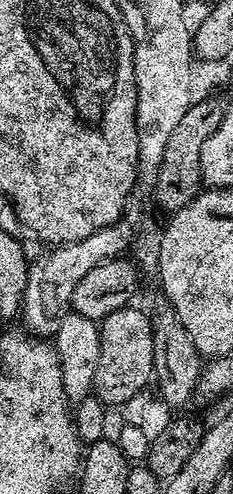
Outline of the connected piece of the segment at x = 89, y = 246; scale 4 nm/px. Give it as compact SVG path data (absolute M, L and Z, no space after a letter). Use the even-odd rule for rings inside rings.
M135 202L128 203L124 213L117 222L97 230L89 238L77 244L61 244L47 250L39 261L32 263L27 270L27 281L23 291L21 305L22 327L32 337L51 338L61 326L63 319L71 312L73 290L77 290L77 282L93 270L93 266L104 264L106 260L122 257L130 249L135 240L135 233L141 227L139 208Z

